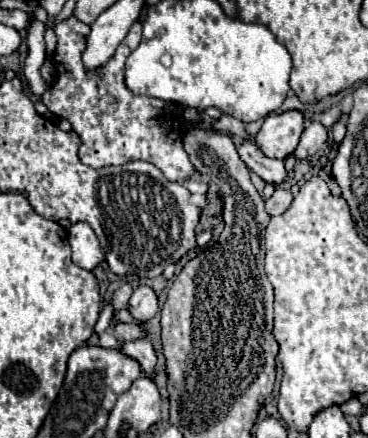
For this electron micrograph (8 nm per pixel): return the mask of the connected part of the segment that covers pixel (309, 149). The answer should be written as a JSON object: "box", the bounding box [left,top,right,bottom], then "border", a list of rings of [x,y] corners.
{"box":[294,121,328,159],"border":[[[312,121],[312,123],[304,129],[302,139],[300,139],[300,143],[298,143],[296,151],[294,151],[296,159],[306,159],[306,157],[314,155],[314,153],[326,143],[326,139],[328,139],[326,127],[324,127],[322,123],[318,123],[318,121]]]}

